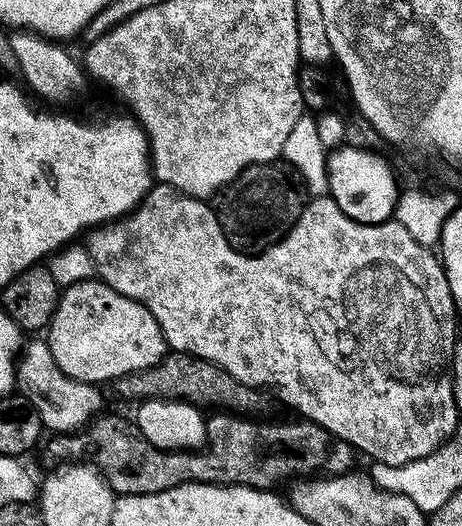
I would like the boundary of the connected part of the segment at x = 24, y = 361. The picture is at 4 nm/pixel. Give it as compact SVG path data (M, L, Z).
M44 339L32 341L29 345L27 342L23 346L16 366L16 385L19 392L26 395L38 411L45 430L56 435L77 432L105 408L104 397L96 390L99 388L95 384L76 381L56 366L54 355L50 355L50 347Z

